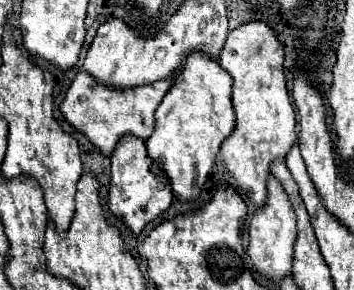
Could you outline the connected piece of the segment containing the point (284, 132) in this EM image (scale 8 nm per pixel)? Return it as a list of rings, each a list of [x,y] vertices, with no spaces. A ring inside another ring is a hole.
[[[248,21],[230,31],[218,63],[234,79],[232,107],[236,113],[234,131],[220,147],[222,161],[238,187],[260,207],[266,201],[270,163],[278,157],[286,157],[292,147],[290,143],[296,139],[296,115],[284,79],[284,49],[264,21]]]

